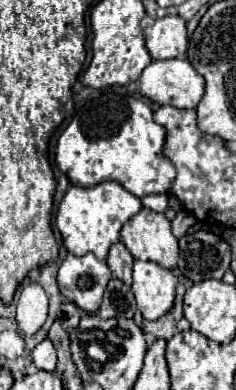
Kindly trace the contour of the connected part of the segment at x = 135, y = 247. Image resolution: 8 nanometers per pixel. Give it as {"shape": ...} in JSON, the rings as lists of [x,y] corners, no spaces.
{"shape":[[[142,207],[124,223],[120,235],[134,259],[154,261],[164,269],[176,267],[178,239],[172,235],[170,221],[162,213]]]}

